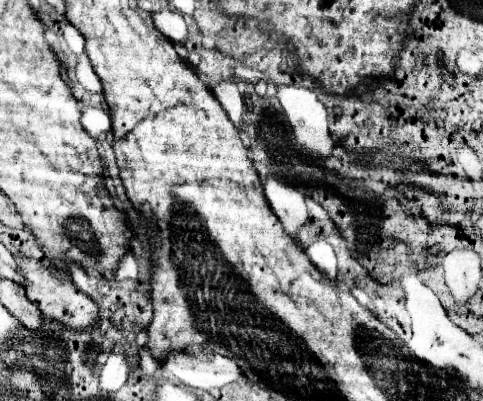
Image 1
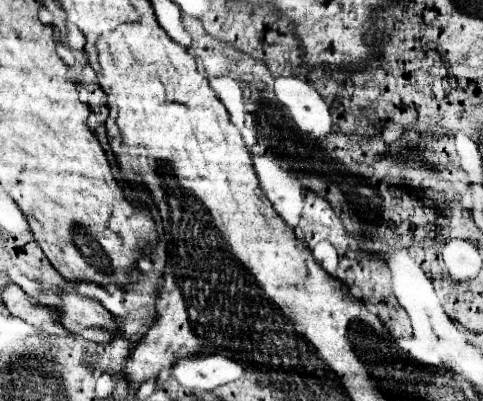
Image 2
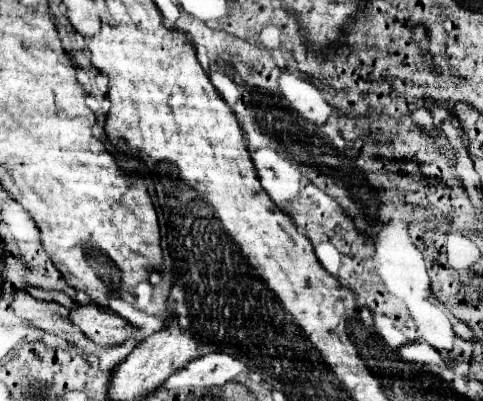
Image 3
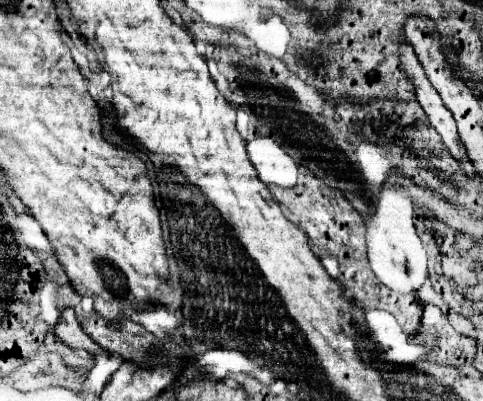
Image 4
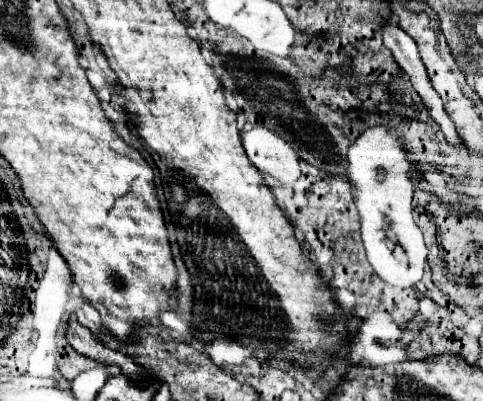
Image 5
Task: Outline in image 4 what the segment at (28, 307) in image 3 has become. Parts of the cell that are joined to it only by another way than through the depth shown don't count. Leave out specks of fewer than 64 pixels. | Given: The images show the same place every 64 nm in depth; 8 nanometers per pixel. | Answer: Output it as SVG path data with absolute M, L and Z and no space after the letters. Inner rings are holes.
M66 308L62 310L60 314L60 320L54 324L52 332L56 336L60 336L64 342L68 342L70 346L74 348L82 348L86 350L88 354L98 354L98 352L104 352L98 344L92 344L86 336L86 332L80 328L78 320L76 320L76 314L74 314L74 308Z

